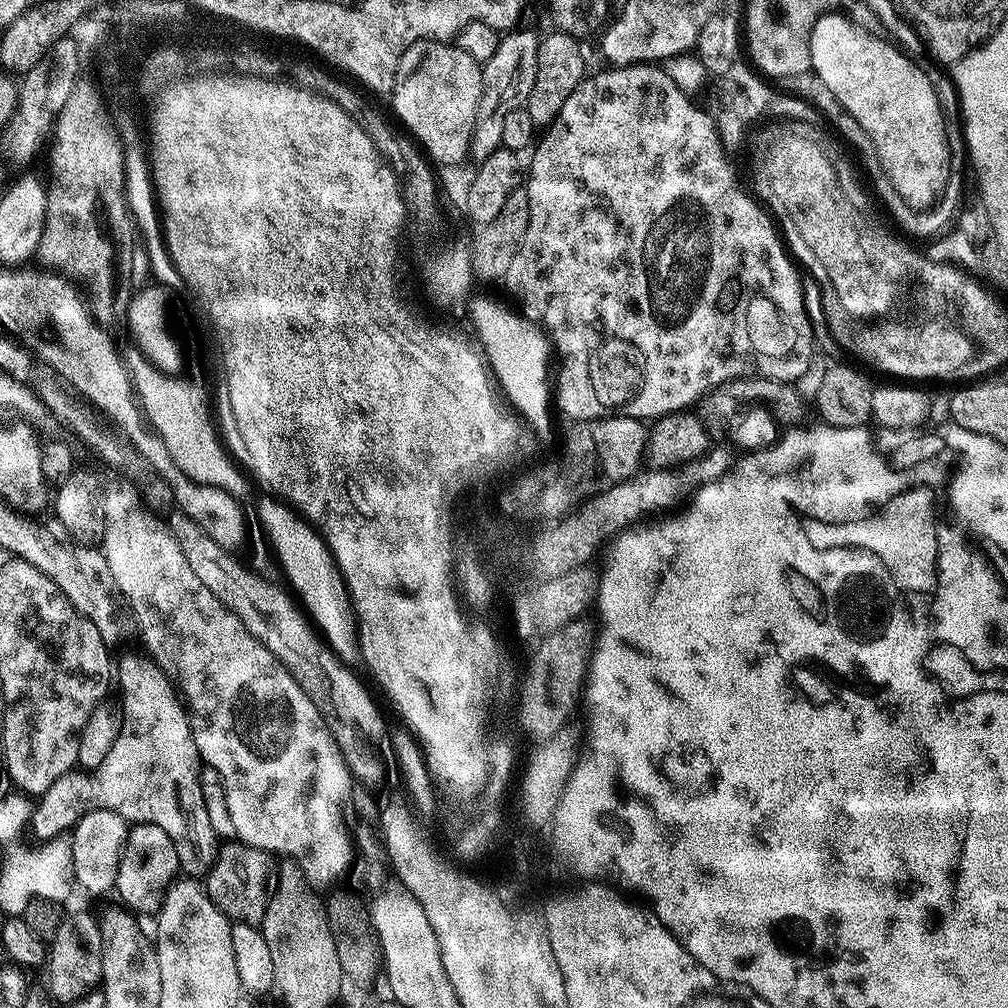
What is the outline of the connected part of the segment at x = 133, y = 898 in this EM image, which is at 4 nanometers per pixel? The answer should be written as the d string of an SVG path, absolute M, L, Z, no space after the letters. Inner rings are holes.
M132 824L128 830L128 841L120 856L115 895L120 895L119 903L141 917L155 917L164 904L164 896L172 887L180 872L178 850L166 830L153 824Z

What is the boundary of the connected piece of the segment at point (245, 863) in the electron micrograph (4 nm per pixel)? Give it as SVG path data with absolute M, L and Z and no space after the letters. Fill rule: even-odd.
M228 842L219 849L216 860L206 877L208 897L218 906L218 910L228 917L229 921L240 924L259 925L266 914L270 889L274 884L273 853L251 848L249 844Z

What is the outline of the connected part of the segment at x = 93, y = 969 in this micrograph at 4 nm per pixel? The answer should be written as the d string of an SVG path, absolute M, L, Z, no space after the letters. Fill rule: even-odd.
M80 912L77 916L65 915L46 952L46 989L52 1000L57 1005L71 1006L97 991L103 978L102 956L103 942L97 917L88 912Z

